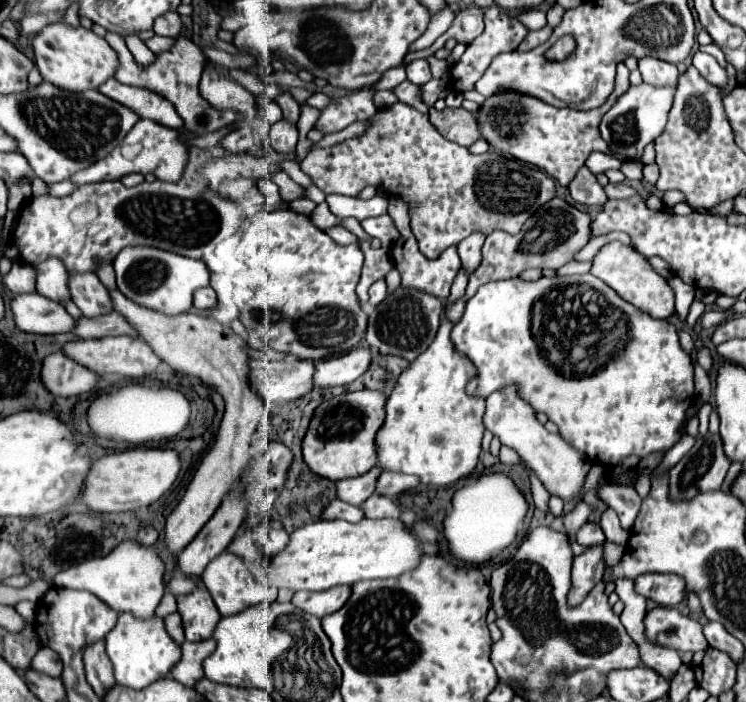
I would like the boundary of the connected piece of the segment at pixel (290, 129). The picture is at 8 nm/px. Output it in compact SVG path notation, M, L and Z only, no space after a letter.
M281 119L281 121L271 125L269 143L275 151L281 151L281 153L293 151L295 145L297 145L297 139L299 139L299 131L297 131L295 123L291 123L287 119Z

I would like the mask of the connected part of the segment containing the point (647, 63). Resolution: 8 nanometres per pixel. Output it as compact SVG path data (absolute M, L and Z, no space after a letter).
M639 59L639 71L643 81L653 87L677 87L679 71L671 63L663 63L659 59Z

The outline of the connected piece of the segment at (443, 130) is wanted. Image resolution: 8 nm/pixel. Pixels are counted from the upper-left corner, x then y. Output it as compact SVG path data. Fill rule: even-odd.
M431 107L429 121L445 139L459 143L463 147L473 145L481 137L473 113L469 113L463 107L457 107L457 109L445 107L443 111L437 111Z

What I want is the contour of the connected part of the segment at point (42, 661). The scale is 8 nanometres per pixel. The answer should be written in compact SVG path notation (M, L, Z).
M41 647L37 651L37 655L31 661L31 667L49 675L49 677L61 677L61 669L63 669L59 655L55 651L49 651L47 647Z

